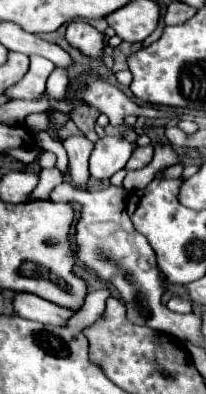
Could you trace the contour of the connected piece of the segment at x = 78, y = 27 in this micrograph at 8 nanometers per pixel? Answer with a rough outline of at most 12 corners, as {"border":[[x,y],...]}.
{"border":[[87,20],[67,24],[67,42],[101,58],[103,34]]}

